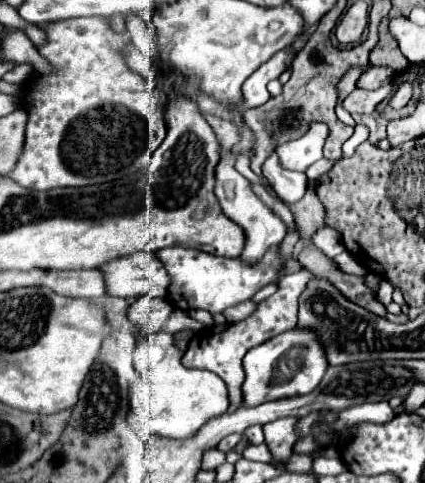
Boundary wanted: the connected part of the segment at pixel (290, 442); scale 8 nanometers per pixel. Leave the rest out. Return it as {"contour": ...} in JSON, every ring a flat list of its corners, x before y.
{"contour":[[283,417,263,425,267,447,271,449,271,453,275,453,275,457,291,457,295,443,301,439,297,431,297,421,297,417]]}

